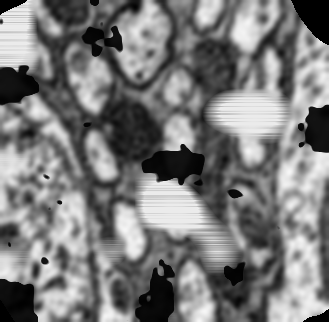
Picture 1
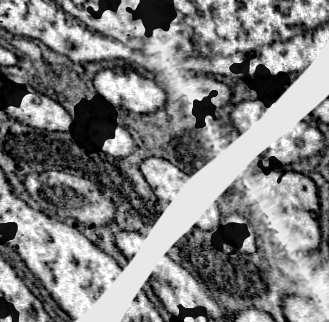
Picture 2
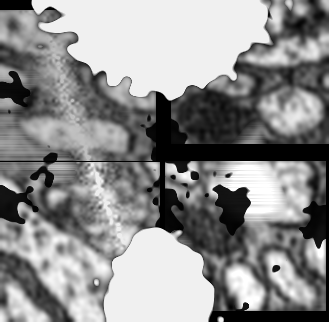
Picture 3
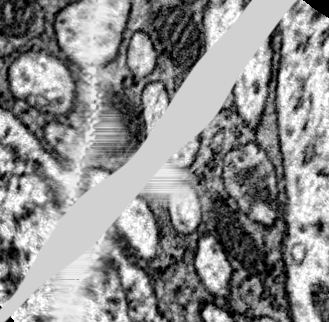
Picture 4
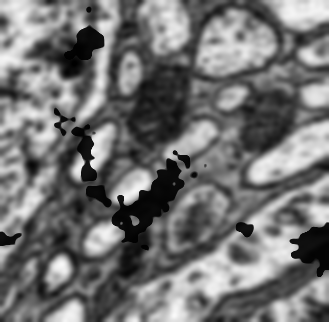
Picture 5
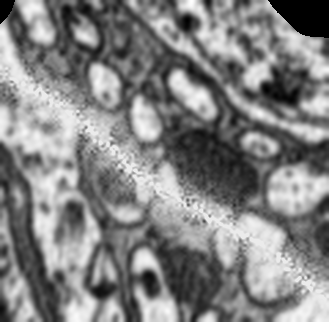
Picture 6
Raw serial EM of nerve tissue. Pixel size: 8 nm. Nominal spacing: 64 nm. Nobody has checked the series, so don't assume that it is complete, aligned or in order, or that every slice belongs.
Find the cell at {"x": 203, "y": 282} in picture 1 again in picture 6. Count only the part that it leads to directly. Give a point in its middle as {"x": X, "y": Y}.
{"x": 108, "y": 89}

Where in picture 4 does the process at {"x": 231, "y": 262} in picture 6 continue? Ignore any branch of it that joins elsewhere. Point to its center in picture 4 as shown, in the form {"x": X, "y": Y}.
{"x": 142, "y": 58}

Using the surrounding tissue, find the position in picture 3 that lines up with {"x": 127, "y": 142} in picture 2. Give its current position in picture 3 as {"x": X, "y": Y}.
{"x": 120, "y": 140}

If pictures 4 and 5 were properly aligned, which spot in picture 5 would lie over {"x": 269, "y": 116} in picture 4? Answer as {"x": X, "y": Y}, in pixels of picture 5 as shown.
{"x": 256, "y": 203}

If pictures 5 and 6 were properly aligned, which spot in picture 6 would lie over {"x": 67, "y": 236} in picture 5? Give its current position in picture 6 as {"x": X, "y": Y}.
{"x": 109, "y": 44}

